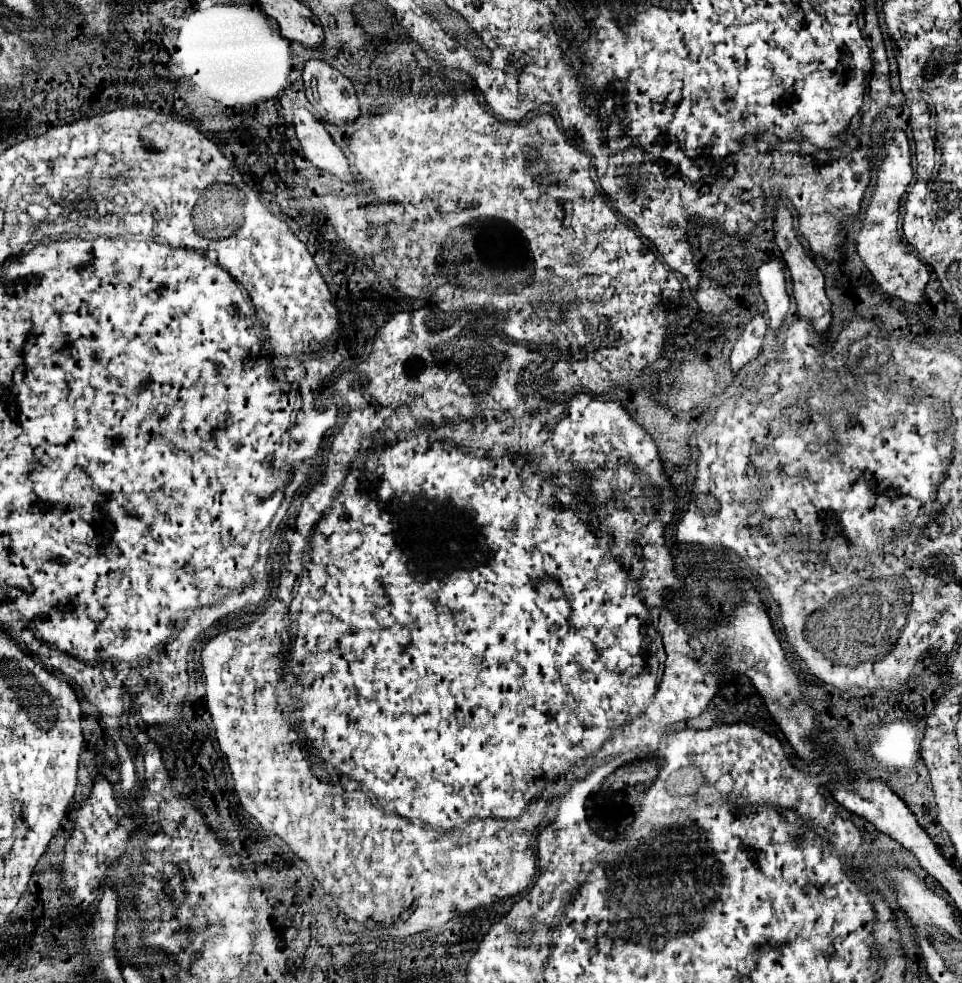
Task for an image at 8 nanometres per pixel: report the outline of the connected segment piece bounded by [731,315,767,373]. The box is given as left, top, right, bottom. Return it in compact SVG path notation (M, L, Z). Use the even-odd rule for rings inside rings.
M757 315L755 319L751 319L745 325L745 329L731 353L731 371L733 373L739 373L749 361L753 361L763 351L765 331L767 331L767 325L761 315Z

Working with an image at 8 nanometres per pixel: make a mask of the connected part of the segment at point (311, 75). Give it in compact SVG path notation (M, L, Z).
M307 61L303 81L307 99L321 121L337 125L361 117L353 83L337 69L333 69L327 61Z

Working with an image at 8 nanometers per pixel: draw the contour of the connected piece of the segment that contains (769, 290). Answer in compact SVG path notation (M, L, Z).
M769 259L763 263L757 271L761 295L767 303L767 315L769 315L769 327L777 335L787 311L789 311L789 295L785 291L785 273L783 265L777 259Z

